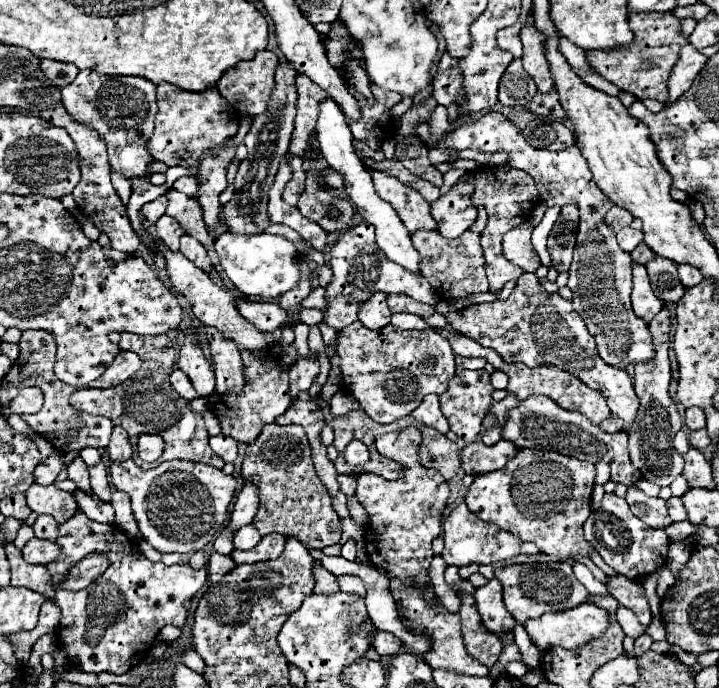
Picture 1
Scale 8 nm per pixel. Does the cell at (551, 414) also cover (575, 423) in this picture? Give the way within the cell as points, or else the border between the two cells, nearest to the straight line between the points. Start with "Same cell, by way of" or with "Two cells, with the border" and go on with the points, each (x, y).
Same cell, by way of (564, 417)

